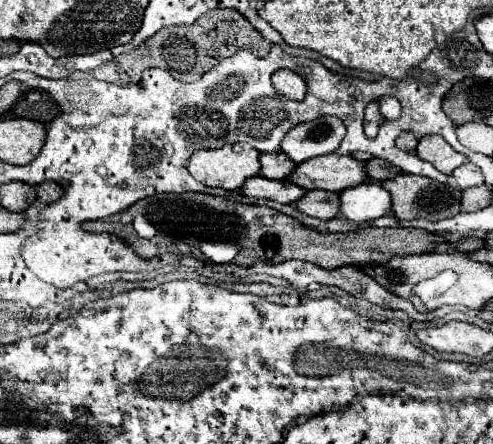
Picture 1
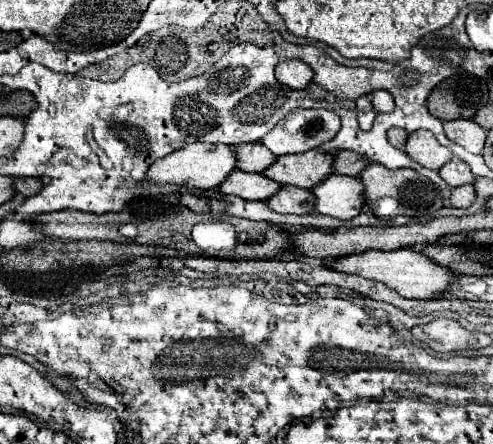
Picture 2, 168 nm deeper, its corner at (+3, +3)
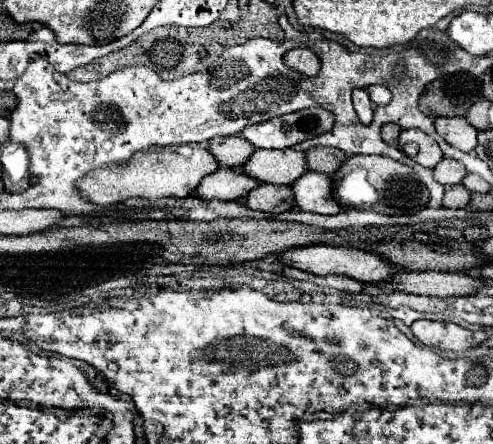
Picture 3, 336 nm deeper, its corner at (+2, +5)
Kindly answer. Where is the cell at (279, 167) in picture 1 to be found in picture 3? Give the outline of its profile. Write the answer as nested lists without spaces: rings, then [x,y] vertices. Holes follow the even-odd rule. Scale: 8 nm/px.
[[[229,136],[229,138],[213,138],[213,142],[207,142],[207,150],[217,158],[219,166],[227,168],[239,168],[247,162],[247,158],[253,154],[253,146],[245,142],[245,138]]]

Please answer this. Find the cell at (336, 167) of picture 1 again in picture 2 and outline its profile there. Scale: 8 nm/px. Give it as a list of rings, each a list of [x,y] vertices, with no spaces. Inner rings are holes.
[[[310,150],[304,154],[280,156],[264,174],[282,186],[292,184],[300,188],[314,188],[320,180],[334,174],[332,154]]]

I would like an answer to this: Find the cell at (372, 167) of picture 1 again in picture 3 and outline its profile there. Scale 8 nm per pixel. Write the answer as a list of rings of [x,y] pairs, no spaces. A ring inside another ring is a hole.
[[[311,148],[305,152],[305,160],[307,160],[307,168],[313,172],[323,172],[327,176],[331,176],[343,162],[345,162],[345,154],[337,148]]]

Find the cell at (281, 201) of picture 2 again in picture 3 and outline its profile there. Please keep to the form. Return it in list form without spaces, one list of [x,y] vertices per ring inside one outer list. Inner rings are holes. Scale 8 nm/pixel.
[[[259,184],[243,198],[243,204],[251,210],[261,210],[267,214],[281,214],[285,210],[295,208],[293,190],[289,186],[273,186],[273,184]]]

